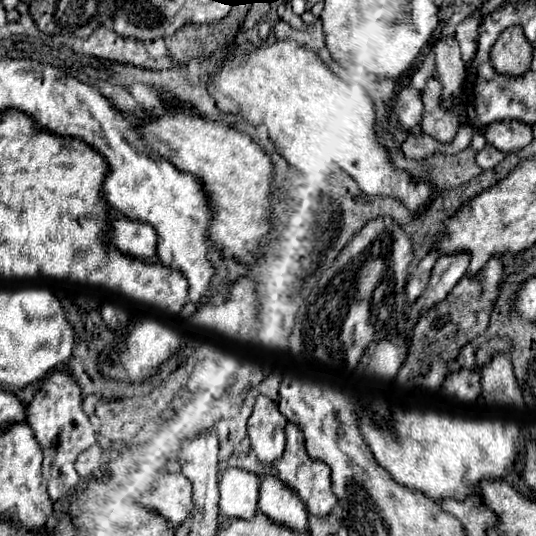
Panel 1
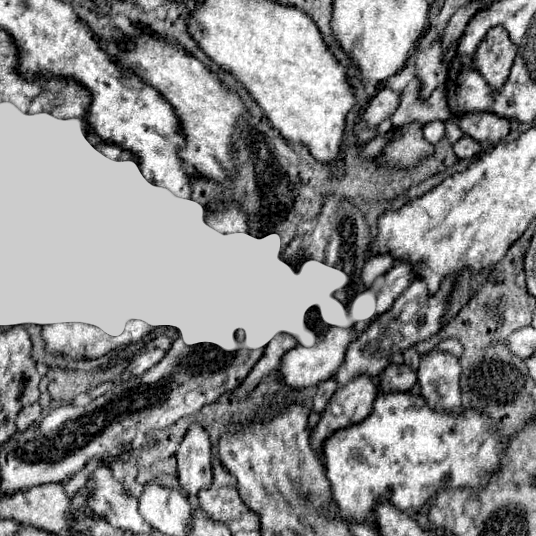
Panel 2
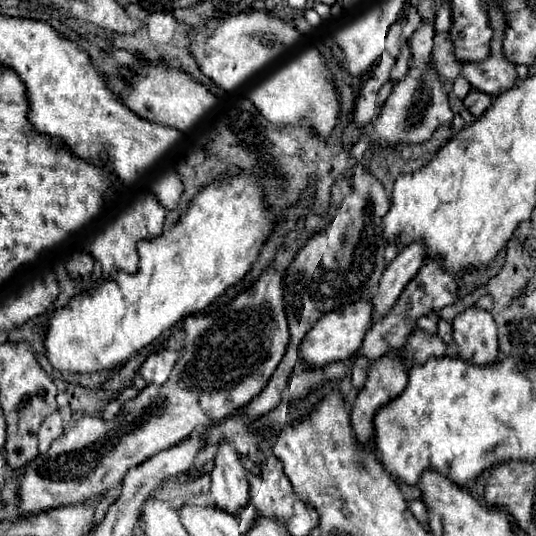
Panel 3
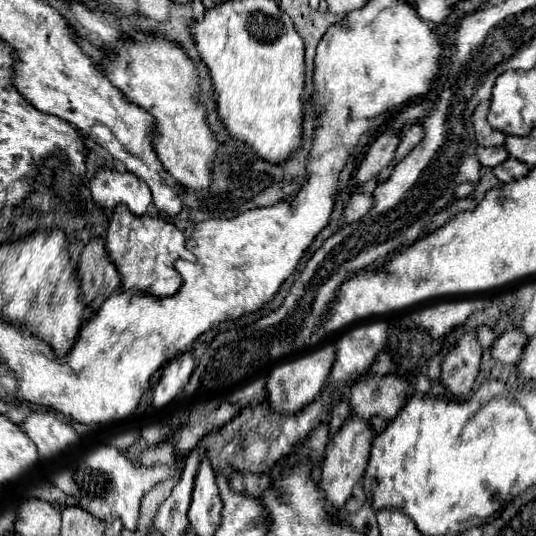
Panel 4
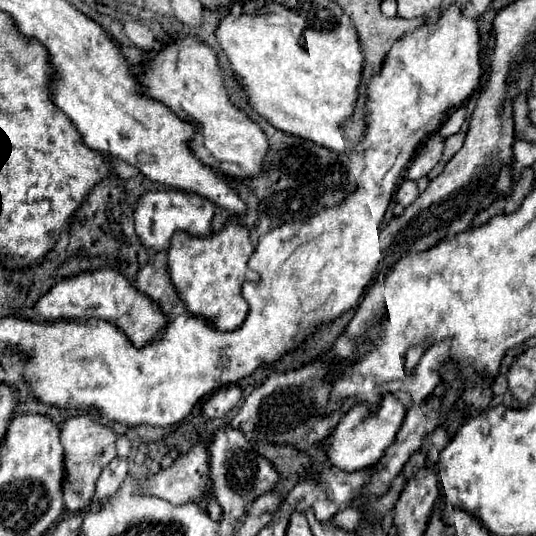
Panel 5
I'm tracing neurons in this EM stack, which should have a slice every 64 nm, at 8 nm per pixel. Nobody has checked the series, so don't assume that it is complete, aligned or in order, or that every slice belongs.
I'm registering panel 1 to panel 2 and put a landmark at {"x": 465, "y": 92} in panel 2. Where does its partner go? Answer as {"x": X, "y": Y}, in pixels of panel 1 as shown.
{"x": 488, "y": 96}

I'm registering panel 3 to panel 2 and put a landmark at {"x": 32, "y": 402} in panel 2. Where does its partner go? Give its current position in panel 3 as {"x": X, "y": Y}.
{"x": 52, "y": 417}

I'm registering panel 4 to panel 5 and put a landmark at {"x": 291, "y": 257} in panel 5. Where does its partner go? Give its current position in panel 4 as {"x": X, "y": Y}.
{"x": 221, "y": 242}

